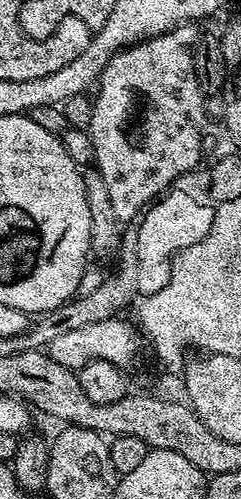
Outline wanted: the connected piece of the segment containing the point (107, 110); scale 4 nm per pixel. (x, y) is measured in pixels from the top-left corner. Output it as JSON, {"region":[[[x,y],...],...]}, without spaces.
{"region":[[[190,23],[177,25],[175,29],[150,37],[146,41],[141,41],[139,45],[129,45],[127,49],[121,49],[108,63],[108,67],[102,72],[101,78],[97,82],[98,97],[93,98],[92,123],[88,130],[94,148],[93,164],[100,171],[104,184],[108,187],[108,195],[112,199],[112,208],[116,210],[119,221],[123,223],[129,223],[130,220],[133,222],[151,202],[162,197],[180,175],[199,168],[201,161],[198,160],[202,157],[202,124],[206,121],[206,105],[202,102],[204,94],[202,88],[198,86],[196,71],[194,70],[194,44],[198,42],[200,36],[199,30],[194,29],[197,28]]]}

